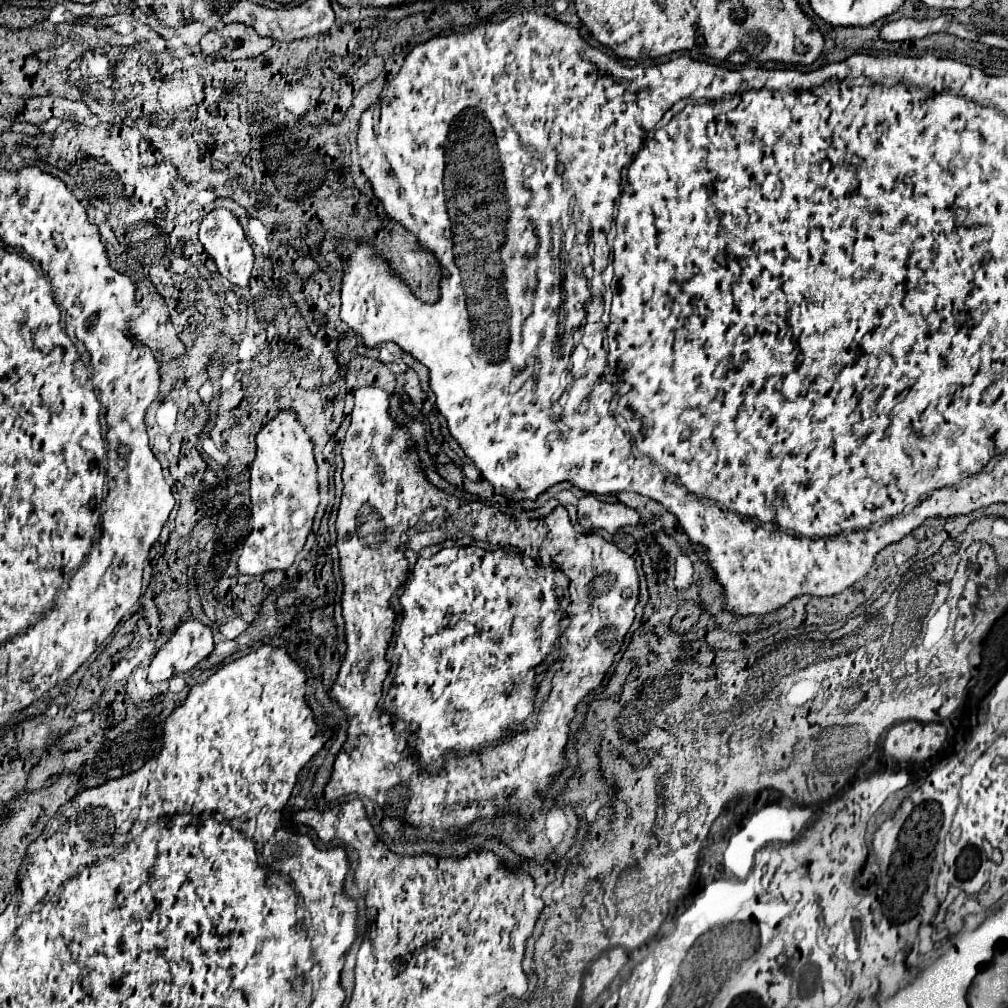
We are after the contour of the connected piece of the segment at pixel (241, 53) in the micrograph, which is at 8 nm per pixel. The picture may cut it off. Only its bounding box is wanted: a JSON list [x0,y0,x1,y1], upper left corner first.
[199,24,271,58]

